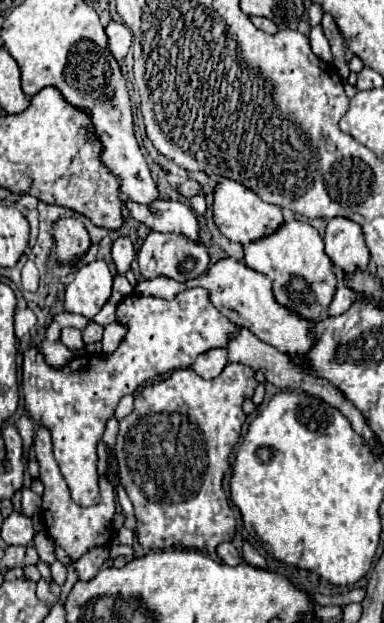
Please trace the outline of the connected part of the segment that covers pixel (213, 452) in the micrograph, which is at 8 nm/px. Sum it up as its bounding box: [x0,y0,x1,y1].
[115,364,255,556]

